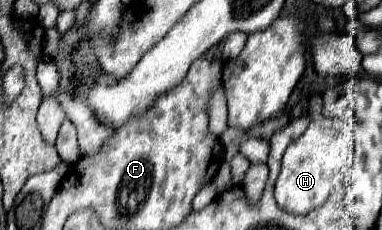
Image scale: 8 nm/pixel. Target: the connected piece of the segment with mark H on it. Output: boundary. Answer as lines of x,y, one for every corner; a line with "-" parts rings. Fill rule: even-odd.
328,89
323,93
314,94
310,98
310,126
306,128
306,132
296,138
284,152
284,158
282,158
282,170
280,170
280,176
276,180
276,188
274,188
274,198
278,202
278,206
286,212
292,212
292,214
306,214
318,206
322,206
334,186
334,180
342,168
342,164
350,158
352,154
352,146
354,146
354,138
352,138
352,126
346,122
346,120
340,120
340,118
326,118
322,116
322,97
323,97
323,110
324,110
324,96
326,96
326,104
332,104
332,90

